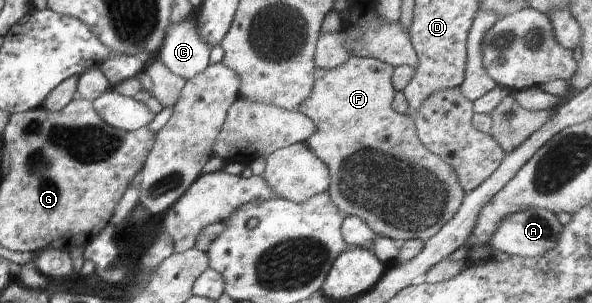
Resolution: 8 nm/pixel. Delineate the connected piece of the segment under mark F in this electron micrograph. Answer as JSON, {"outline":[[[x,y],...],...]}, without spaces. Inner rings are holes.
{"outline":[[[354,55],[336,69],[315,68],[312,93],[299,106],[299,111],[316,124],[316,131],[305,143],[327,165],[330,181],[327,192],[343,215],[358,216],[380,236],[425,242],[438,233],[458,211],[465,191],[456,170],[422,145],[414,119],[408,114],[399,114],[392,107],[392,98],[396,93],[392,74],[391,65],[376,58]]]}

